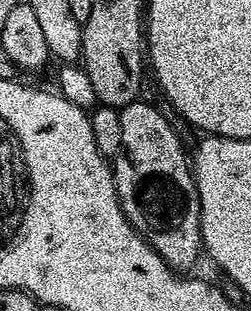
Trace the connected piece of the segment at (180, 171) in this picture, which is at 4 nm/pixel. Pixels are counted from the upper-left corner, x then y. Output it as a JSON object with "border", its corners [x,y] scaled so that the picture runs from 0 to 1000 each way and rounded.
{"border":[[[542,325],[498,338],[474,363],[482,376],[482,466],[490,482],[450,514],[458,605],[498,698],[566,768],[641,823],[681,862],[717,875],[757,875],[757,859],[789,839],[809,807],[809,765],[793,720],[793,637],[777,605],[777,566],[761,556],[749,489],[729,489],[729,460],[697,424],[697,408],[602,331]]]}

